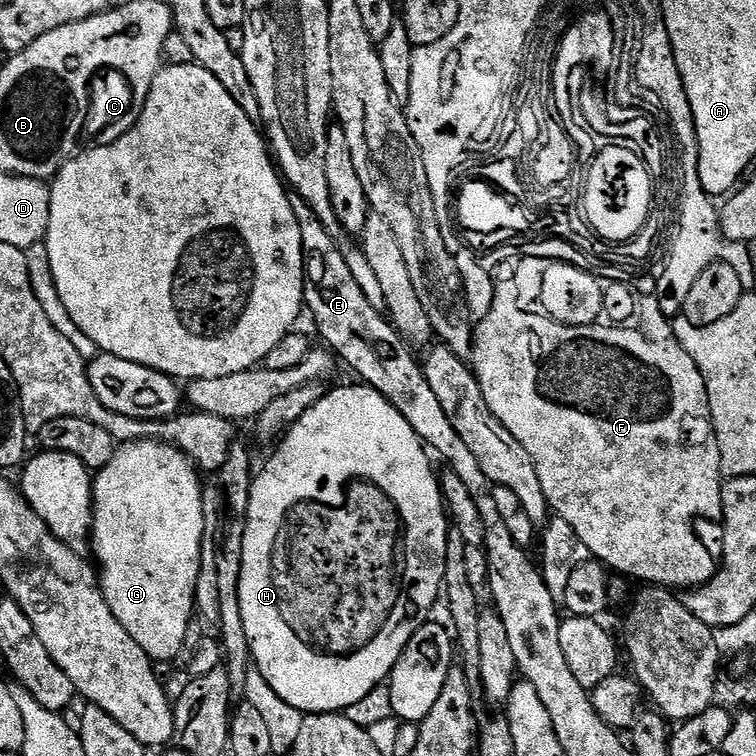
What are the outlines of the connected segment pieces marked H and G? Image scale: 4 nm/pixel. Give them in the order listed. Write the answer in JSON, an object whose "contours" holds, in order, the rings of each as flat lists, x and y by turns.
{"contours":[[[356,382,353,388,336,388,333,392,332,389,325,391,324,397,314,406,310,406,310,410,306,410,306,414,302,414,302,418,297,424,291,425,291,427,285,431,282,439,275,447,276,446,276,453,265,462,264,469,262,469,261,472,259,469,259,471,255,473,248,494,248,518,244,522,242,570,240,571,240,609,242,610,242,622,246,626,246,638,250,642,254,666,262,672,263,677,266,678,266,682,273,687,279,703,288,704,289,707,297,713,300,711,300,714,323,714,326,712,340,714,345,710,352,710,348,708,354,707,355,704,362,703,383,680,385,683,385,681,391,677,392,668,398,662,400,655,406,650,410,638,414,638,414,634,422,625,429,623,431,616,428,615,431,614,432,607,436,604,436,599,441,599,442,589,445,587,450,516,446,511,441,481,439,479,436,481,436,472,432,469,431,462,428,461,430,452,424,441,420,439,418,433,410,426,410,422,406,422,406,418,402,418,402,414,398,414,398,410,394,410,394,406,390,406,390,402,385,396,378,394,378,390,367,387,363,383]],[[138,440,125,443,117,447,114,458,104,468,99,469,94,476,92,489,92,534,91,543,96,543,100,587,104,589,104,597,118,622,122,622,122,630,142,646,142,650,153,662,160,660,175,661,177,654,182,650,186,639,186,628,192,622,196,608,196,583,200,577,202,561,200,555,204,552,204,488,200,485,201,473,195,464,184,452,178,451,173,444,163,444,157,440]]]}

